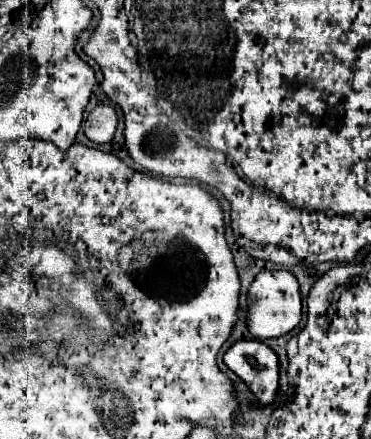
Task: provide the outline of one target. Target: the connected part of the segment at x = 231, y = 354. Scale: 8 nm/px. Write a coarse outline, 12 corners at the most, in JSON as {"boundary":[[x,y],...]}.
{"boundary":[[257,339],[233,343],[225,365],[261,405],[279,387],[277,355]]}

